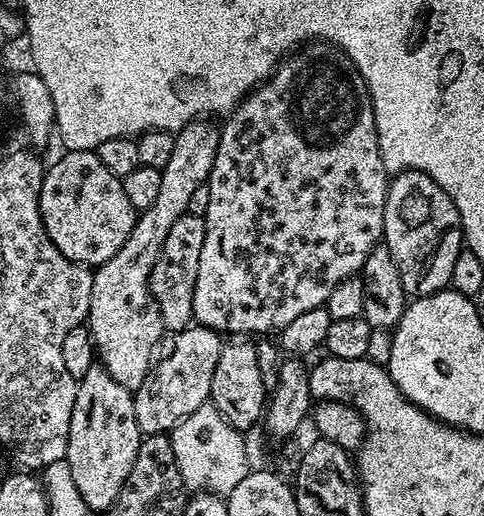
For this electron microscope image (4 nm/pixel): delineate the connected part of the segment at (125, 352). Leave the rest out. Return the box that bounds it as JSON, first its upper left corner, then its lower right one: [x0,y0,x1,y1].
[88,117,220,393]

